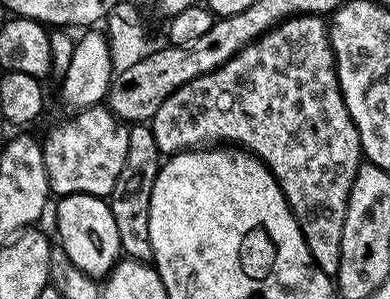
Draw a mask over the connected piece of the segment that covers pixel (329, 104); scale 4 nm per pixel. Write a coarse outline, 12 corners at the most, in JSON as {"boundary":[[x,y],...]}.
{"boundary":[[292,16],[153,115],[163,154],[266,164],[339,270],[363,163],[322,17]]}

